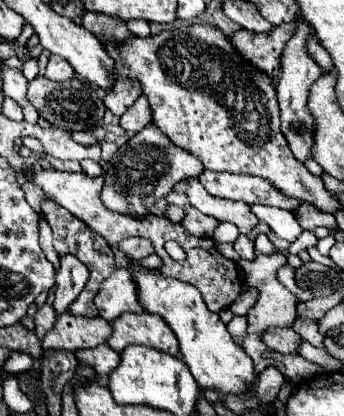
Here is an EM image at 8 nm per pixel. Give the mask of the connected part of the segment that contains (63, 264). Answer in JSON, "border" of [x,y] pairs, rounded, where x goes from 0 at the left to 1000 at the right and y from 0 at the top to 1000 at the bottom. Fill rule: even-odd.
{"border":[[[174,615],[174,649],[163,659],[163,716],[157,716],[157,745],[174,760],[198,745],[198,736],[221,721],[221,712],[238,702],[256,673],[250,639],[215,620],[215,615]]]}

